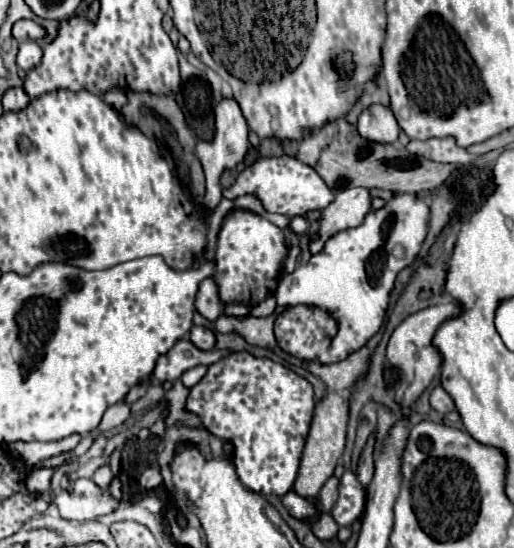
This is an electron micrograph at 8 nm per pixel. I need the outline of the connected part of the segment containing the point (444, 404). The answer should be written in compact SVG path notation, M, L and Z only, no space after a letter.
M435 387L433 389L433 393L431 393L431 407L435 411L439 411L441 415L447 415L447 413L455 411L455 403L453 403L453 399L449 397L449 393L443 387Z

